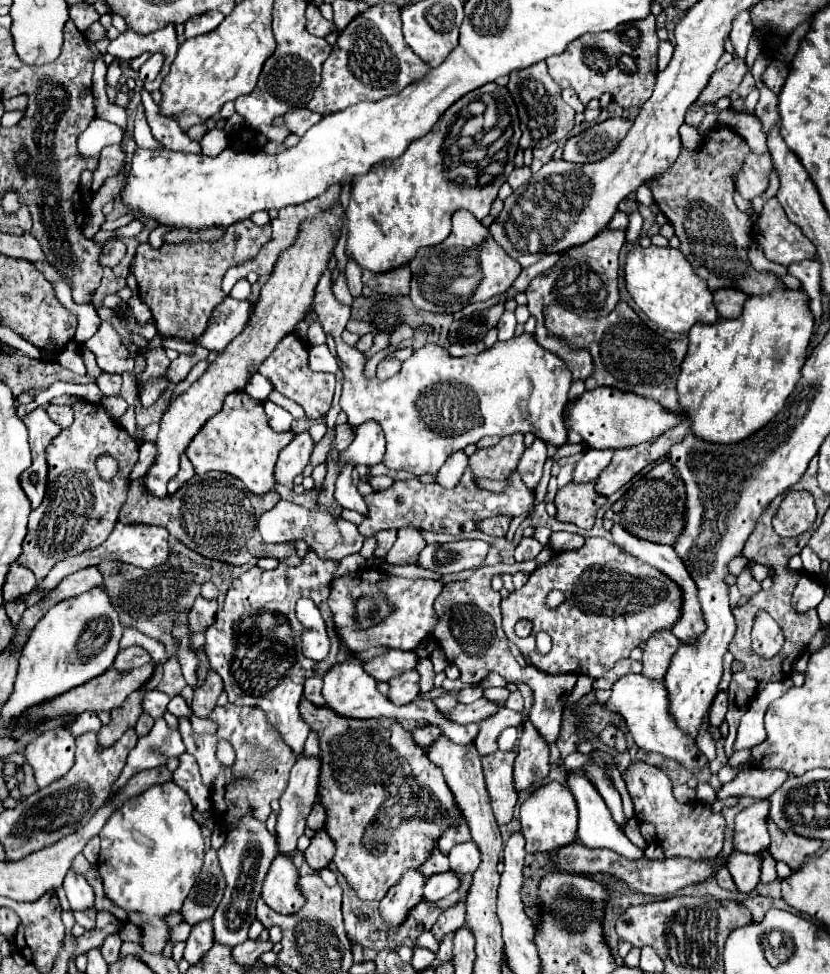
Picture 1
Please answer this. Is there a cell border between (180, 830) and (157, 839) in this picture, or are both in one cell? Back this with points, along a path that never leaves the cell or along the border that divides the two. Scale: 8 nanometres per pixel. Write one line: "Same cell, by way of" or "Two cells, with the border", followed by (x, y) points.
Same cell, by way of (169, 839)

